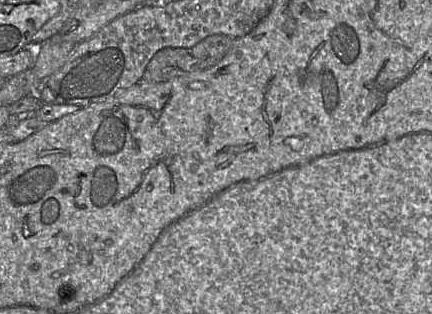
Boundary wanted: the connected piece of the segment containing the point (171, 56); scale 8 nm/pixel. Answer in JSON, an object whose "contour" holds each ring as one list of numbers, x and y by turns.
{"contour":[[211,35,192,48,160,50,148,63,140,82,158,84,182,74,213,67,229,51,233,40,225,35]]}

